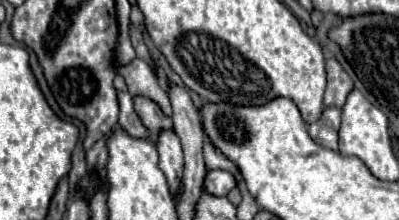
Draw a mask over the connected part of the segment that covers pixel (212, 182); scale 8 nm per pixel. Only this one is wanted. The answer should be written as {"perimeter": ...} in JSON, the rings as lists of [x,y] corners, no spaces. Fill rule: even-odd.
{"perimeter":[[[214,169],[214,171],[208,171],[204,185],[212,195],[228,195],[228,191],[236,187],[236,179],[230,171]]]}

